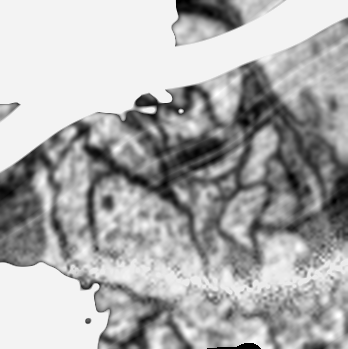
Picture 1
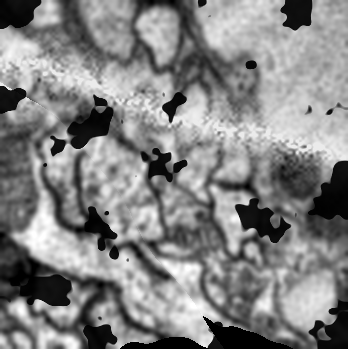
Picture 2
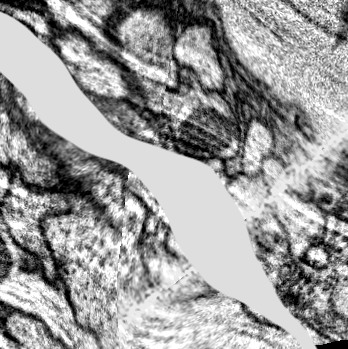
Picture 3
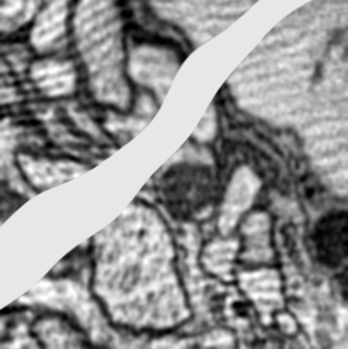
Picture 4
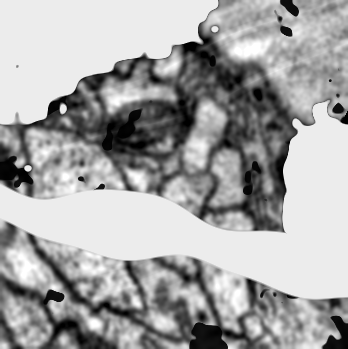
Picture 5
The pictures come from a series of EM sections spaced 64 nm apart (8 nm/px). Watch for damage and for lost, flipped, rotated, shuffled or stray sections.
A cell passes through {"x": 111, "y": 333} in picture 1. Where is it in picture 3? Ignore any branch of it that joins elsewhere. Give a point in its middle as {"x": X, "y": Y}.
{"x": 39, "y": 347}

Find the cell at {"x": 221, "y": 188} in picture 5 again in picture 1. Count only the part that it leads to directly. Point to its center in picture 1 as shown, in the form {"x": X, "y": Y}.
{"x": 284, "y": 208}

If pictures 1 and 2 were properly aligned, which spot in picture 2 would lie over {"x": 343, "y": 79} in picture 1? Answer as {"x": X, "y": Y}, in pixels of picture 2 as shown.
{"x": 287, "y": 36}

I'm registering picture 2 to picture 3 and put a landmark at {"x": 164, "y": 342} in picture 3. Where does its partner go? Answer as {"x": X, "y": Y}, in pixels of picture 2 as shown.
{"x": 179, "y": 313}

